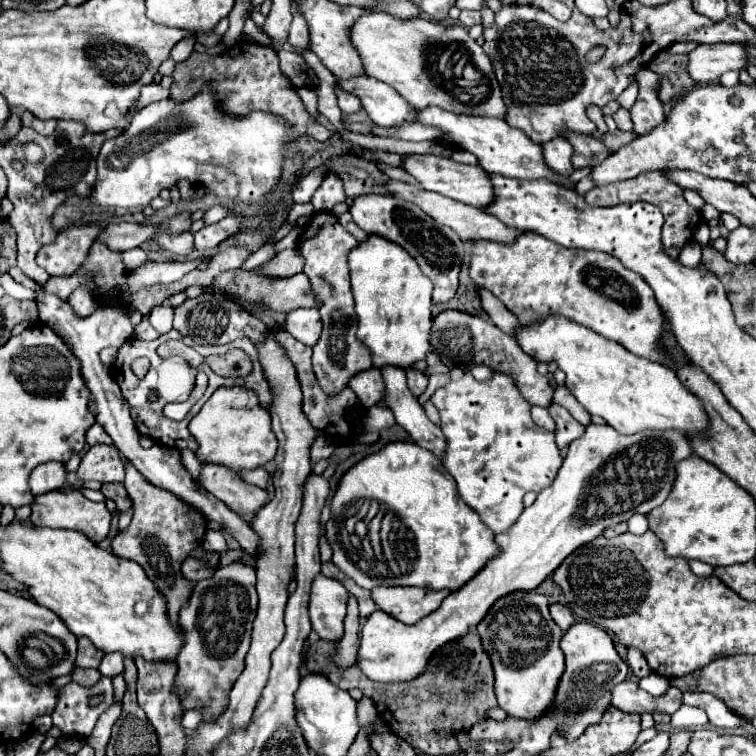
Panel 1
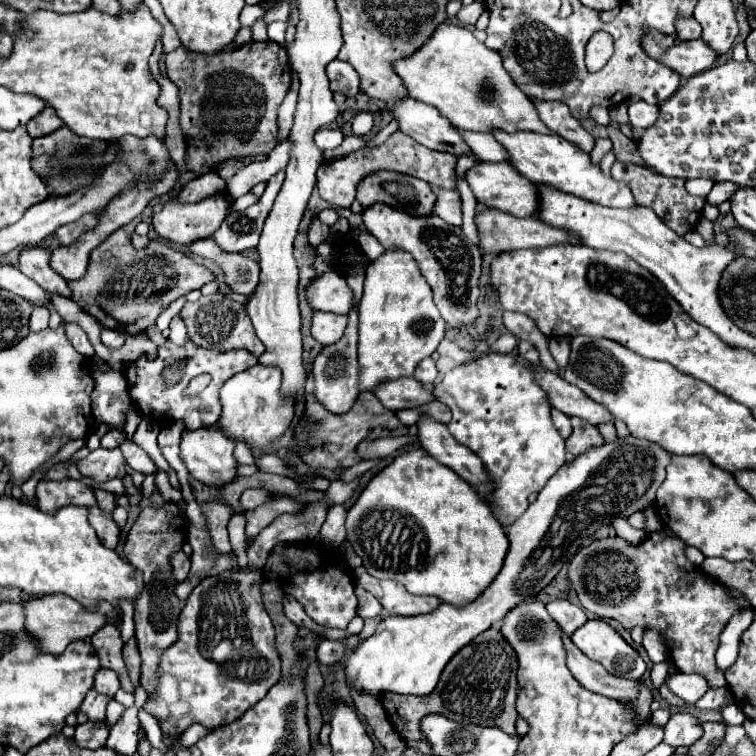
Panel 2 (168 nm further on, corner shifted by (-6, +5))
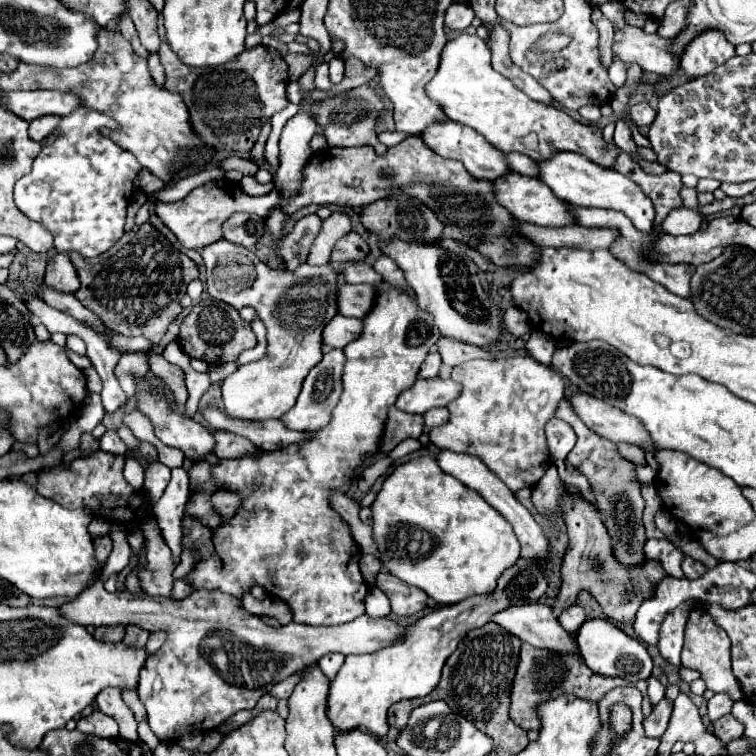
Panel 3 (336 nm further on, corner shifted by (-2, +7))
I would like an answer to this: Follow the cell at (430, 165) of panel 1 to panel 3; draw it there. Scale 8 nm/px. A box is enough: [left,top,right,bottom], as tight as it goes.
[492,171,574,227]

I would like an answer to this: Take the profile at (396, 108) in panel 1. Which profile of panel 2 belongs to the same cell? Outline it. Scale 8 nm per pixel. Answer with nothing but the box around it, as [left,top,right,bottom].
[388,99,474,157]

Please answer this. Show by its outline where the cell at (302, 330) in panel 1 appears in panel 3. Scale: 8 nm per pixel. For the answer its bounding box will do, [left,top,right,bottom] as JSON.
[322,313,362,347]

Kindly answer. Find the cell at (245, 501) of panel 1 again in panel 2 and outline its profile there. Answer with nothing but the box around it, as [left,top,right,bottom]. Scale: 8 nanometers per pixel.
[180,429,236,487]

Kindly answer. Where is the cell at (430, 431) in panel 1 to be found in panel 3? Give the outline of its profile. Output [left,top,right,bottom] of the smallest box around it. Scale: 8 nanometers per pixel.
[436,449,550,565]

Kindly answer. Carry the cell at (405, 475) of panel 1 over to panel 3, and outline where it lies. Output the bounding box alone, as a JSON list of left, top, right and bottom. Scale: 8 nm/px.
[370,457,520,605]

